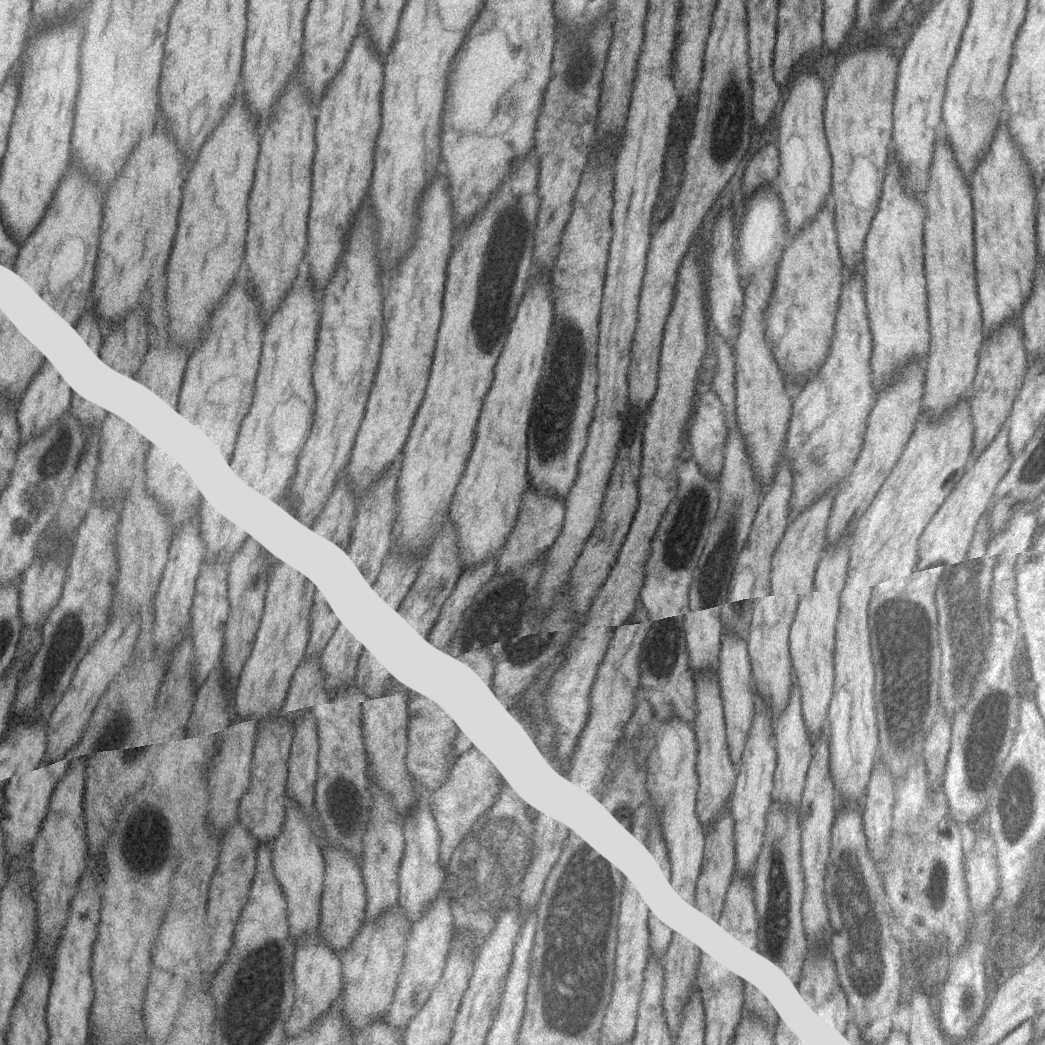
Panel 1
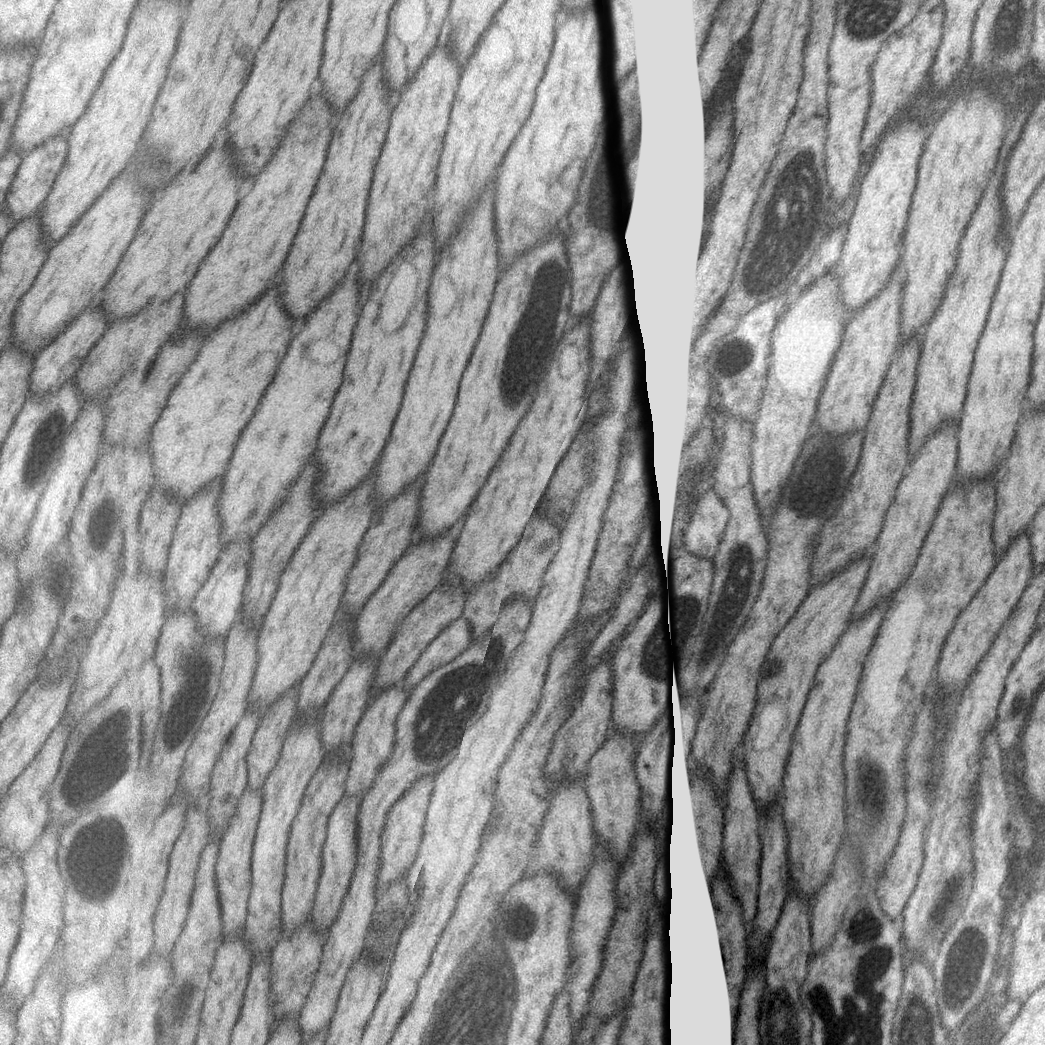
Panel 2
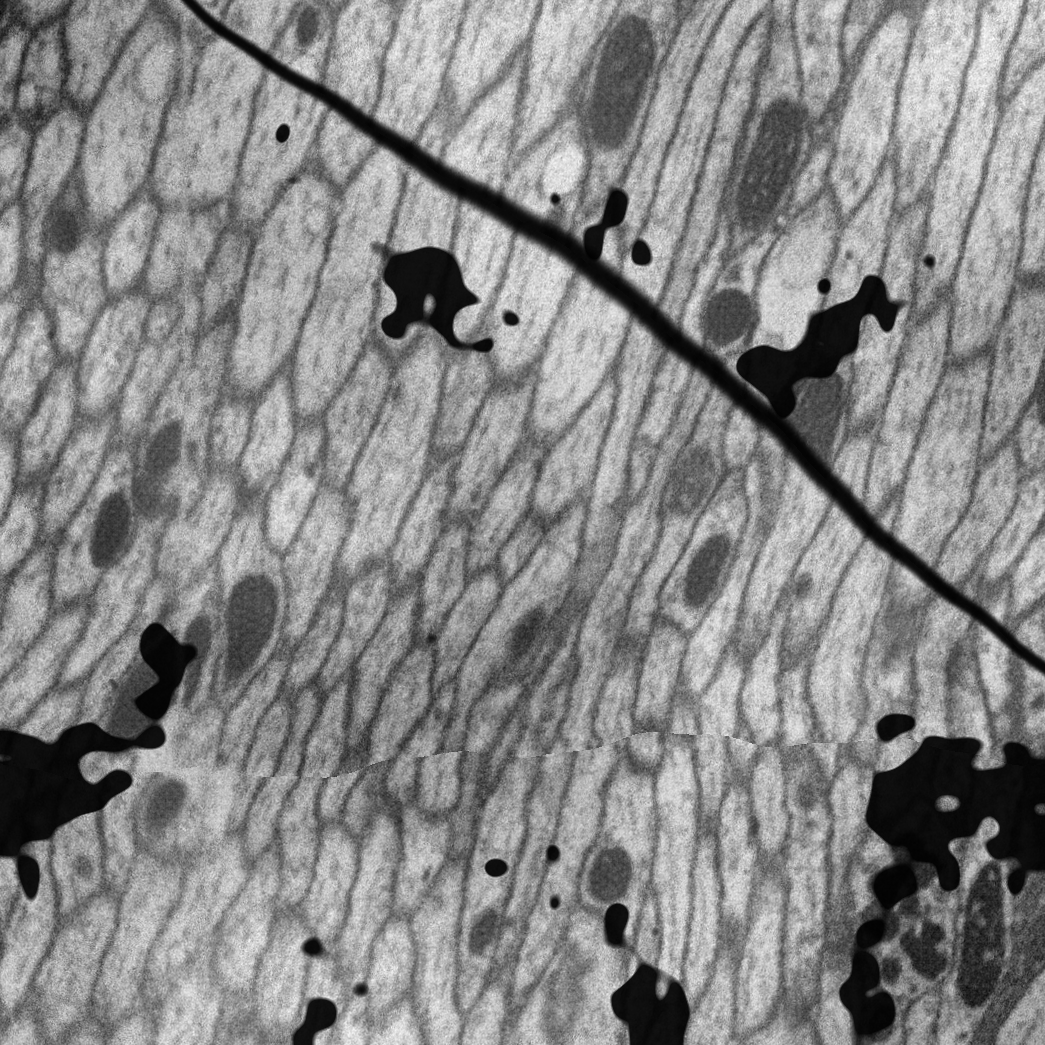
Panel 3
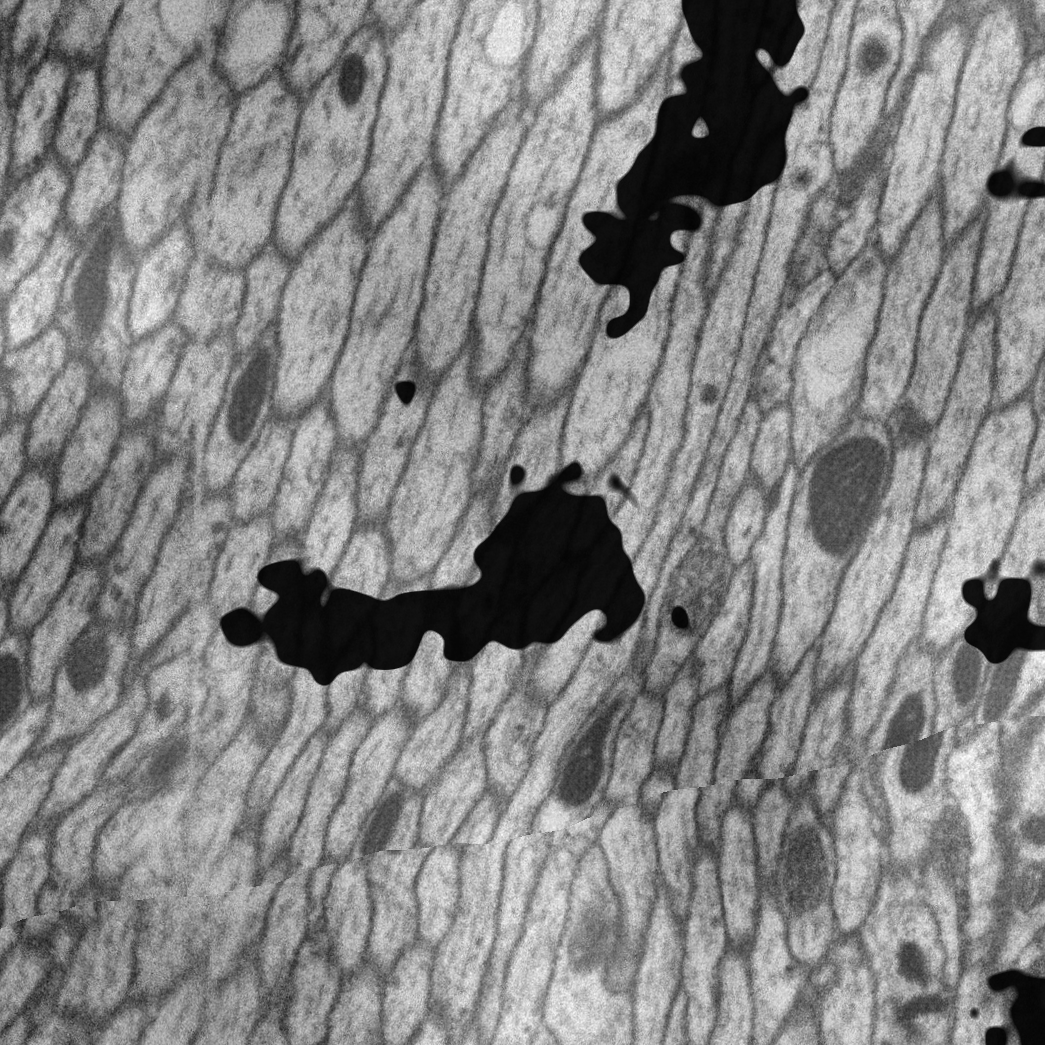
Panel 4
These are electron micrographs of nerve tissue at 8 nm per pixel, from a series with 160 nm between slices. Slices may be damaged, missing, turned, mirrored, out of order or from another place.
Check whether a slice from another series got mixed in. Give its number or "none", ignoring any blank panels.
none

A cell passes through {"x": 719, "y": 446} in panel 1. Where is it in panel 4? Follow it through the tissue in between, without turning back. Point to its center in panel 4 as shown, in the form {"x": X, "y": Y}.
{"x": 747, "y": 523}

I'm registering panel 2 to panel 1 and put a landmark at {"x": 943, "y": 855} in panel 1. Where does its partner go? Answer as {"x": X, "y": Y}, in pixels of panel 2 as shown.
{"x": 877, "y": 1011}

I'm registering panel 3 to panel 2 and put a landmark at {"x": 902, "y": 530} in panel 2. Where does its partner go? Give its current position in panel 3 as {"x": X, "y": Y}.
{"x": 880, "y": 486}

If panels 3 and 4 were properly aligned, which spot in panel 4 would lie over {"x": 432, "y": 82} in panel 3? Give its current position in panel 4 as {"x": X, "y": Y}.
{"x": 474, "y": 155}

